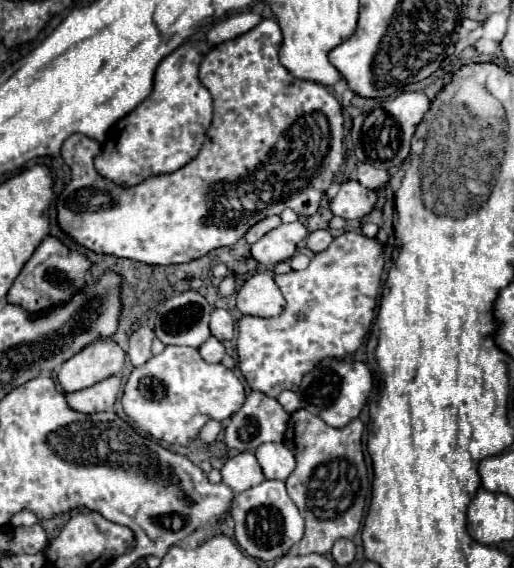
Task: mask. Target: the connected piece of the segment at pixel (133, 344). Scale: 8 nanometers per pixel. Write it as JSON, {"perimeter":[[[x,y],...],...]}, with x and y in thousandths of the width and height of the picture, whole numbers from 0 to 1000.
{"perimeter":[[[270,576],[267,583],[259,583],[259,590],[251,597],[247,625],[263,646],[286,639],[298,629],[298,621],[294,621],[298,597],[302,597],[302,583],[290,576]]]}

